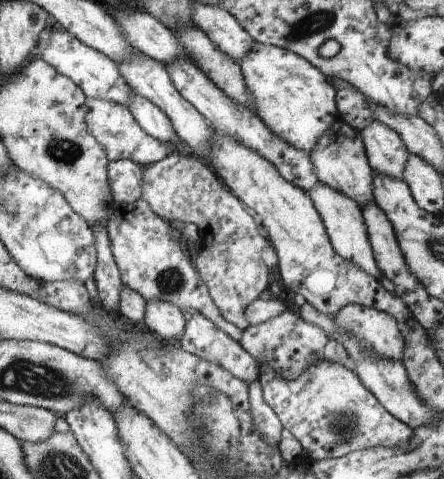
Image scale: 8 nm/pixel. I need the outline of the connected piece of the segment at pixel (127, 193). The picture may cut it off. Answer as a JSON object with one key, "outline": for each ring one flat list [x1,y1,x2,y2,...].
{"outline":[[127,158,107,164,109,193,115,202,133,203,142,197,142,175,145,167]]}

